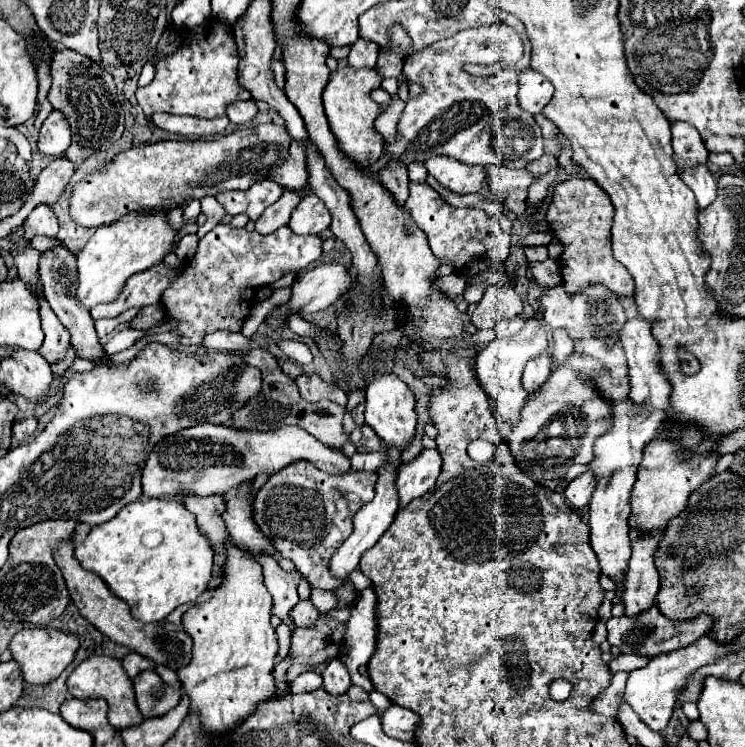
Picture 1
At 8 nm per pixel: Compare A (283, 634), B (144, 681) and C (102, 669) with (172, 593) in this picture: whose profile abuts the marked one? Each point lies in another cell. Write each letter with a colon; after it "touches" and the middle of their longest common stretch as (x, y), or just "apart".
A: apart
B: apart
C: apart

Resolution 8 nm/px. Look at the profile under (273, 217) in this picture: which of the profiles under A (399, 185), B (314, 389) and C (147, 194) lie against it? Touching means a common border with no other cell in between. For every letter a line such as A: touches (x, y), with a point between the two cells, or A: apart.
A: apart
B: apart
C: touches (293, 192)

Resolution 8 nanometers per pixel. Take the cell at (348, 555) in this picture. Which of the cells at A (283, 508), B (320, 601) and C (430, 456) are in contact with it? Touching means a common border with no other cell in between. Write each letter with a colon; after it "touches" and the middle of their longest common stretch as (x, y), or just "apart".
A: touches (350, 532)
B: touches (335, 598)
C: touches (397, 485)

